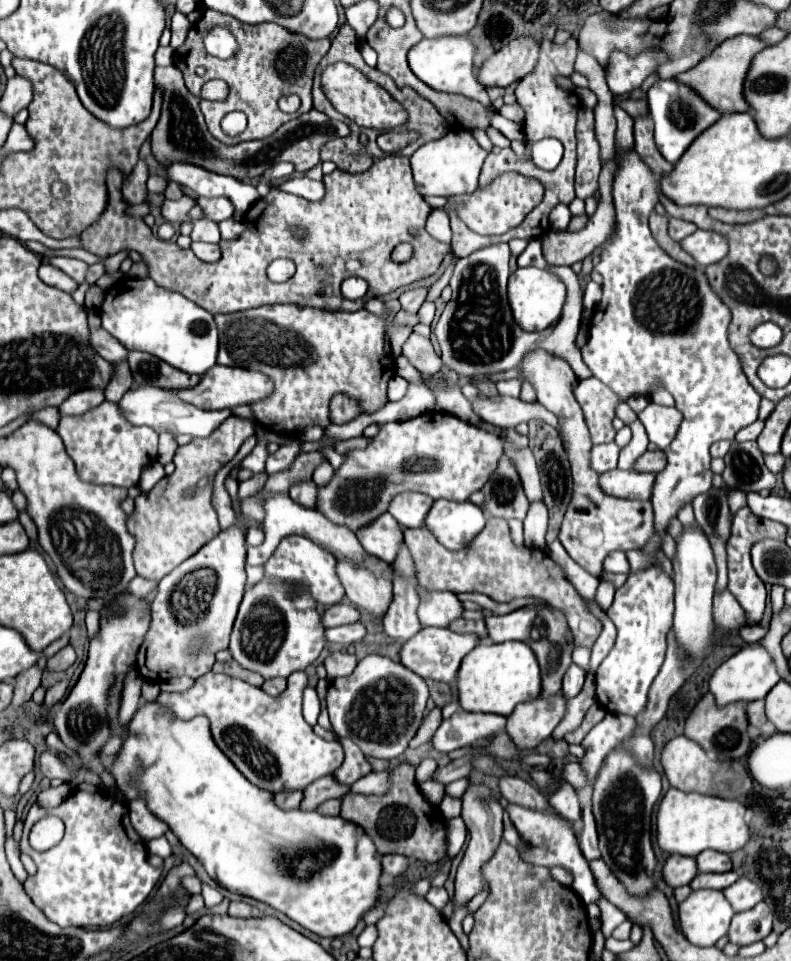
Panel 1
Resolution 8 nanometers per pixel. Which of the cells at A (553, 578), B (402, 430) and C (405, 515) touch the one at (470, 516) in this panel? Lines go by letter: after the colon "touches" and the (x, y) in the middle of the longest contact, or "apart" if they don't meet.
A: touches (452, 549)
B: touches (451, 500)
C: touches (427, 513)

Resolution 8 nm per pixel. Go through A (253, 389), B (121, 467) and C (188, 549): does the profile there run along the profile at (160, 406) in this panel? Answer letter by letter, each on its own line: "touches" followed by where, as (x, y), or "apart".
A: touches (195, 405)
B: touches (134, 423)
C: touches (213, 432)

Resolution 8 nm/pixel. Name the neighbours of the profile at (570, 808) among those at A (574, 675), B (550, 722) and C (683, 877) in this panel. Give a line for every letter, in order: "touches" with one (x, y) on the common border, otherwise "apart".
A: apart
B: apart
C: apart

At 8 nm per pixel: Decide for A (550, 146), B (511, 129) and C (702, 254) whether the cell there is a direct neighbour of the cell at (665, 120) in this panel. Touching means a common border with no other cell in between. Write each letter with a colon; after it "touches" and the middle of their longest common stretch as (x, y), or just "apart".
A: apart
B: apart
C: apart

